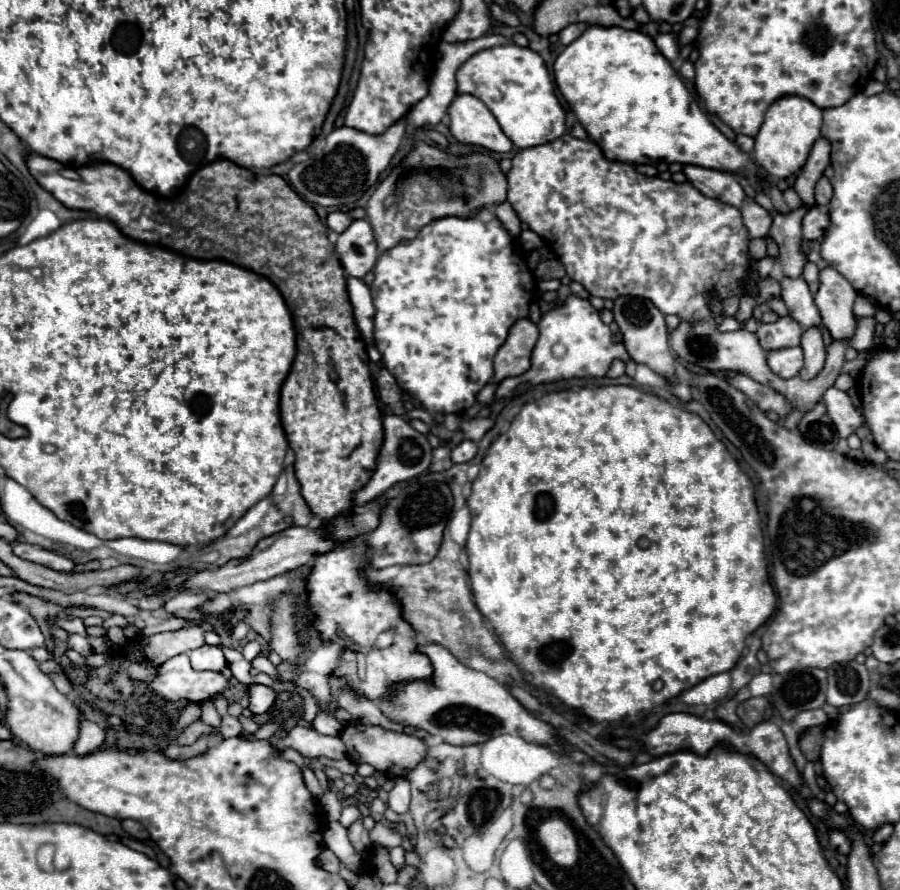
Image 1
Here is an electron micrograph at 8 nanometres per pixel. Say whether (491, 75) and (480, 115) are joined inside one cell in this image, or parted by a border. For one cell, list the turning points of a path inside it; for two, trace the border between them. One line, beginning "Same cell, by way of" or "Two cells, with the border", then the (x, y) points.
Two cells, with the border (457, 93), (472, 94), (472, 96), (476, 96), (476, 98), (484, 102), (488, 110), (496, 117), (502, 132), (510, 138), (514, 147)

